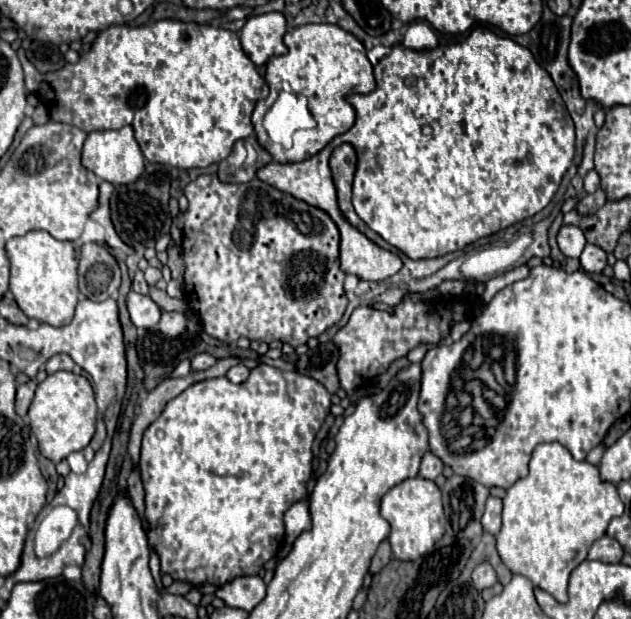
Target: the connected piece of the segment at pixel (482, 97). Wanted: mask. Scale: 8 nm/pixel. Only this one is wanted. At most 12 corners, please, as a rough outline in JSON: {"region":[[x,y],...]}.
{"region":[[488,27],[392,47],[350,131],[258,179],[326,211],[340,267],[410,259],[536,215],[574,123],[526,47]]}

